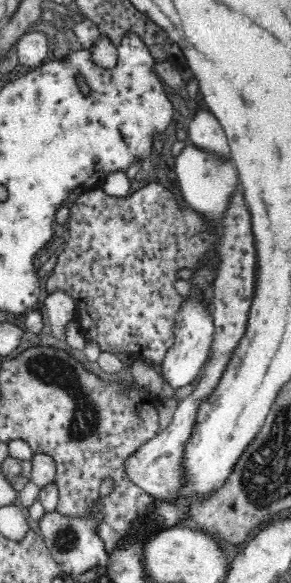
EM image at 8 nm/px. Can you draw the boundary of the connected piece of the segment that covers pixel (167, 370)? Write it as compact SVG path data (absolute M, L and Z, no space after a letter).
M187 298L187 303L188 305L178 315L176 344L166 353L158 369L162 382L172 391L182 389L196 379L213 344L215 325L213 324L213 316L210 314L211 308L205 307L194 298Z

